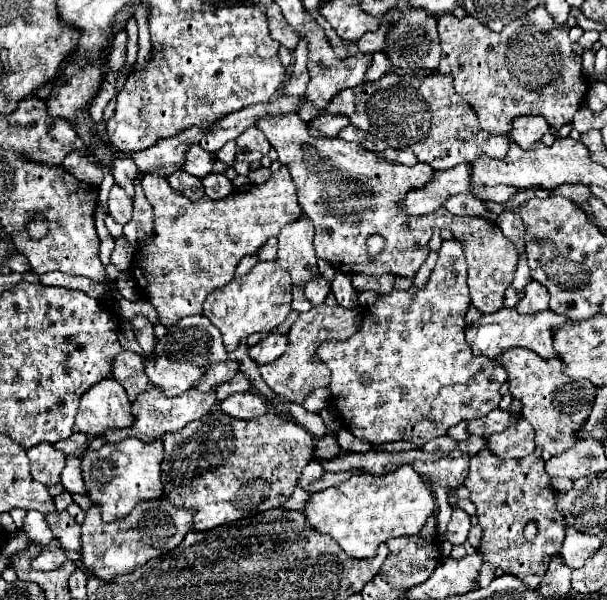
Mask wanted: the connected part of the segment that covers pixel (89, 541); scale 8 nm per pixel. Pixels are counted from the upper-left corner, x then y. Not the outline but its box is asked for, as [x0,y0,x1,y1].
[81,496,195,580]

